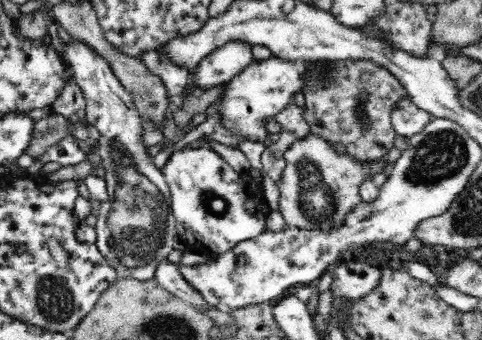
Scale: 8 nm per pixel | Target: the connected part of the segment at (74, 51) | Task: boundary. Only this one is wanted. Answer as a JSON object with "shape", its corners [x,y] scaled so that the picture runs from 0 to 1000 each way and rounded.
{"shape":[[[149,115],[145,126],[131,124],[129,138],[145,206],[176,285],[178,353],[207,391],[201,450],[210,459],[212,491],[220,503],[214,532],[220,532],[224,591],[203,597],[207,615],[197,668],[197,718],[218,771],[241,797],[243,821],[278,818],[307,826],[322,815],[328,779],[357,744],[365,703],[365,641],[357,624],[357,582],[344,518],[336,494],[324,491],[320,450],[299,418],[299,350],[282,315],[276,279],[237,218],[230,191],[166,121]]]}

